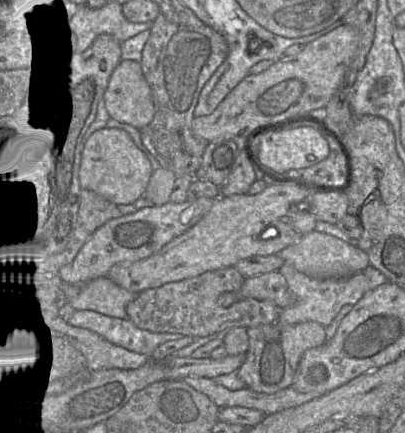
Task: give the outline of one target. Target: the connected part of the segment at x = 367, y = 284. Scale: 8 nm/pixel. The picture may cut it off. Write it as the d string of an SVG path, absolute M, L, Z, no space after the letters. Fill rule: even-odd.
M285 262L278 272L285 279L289 291L294 296L294 304L280 311L277 323L282 326L315 321L327 327L344 305L354 306L365 294L389 282L383 273L371 265L344 278L312 278Z

